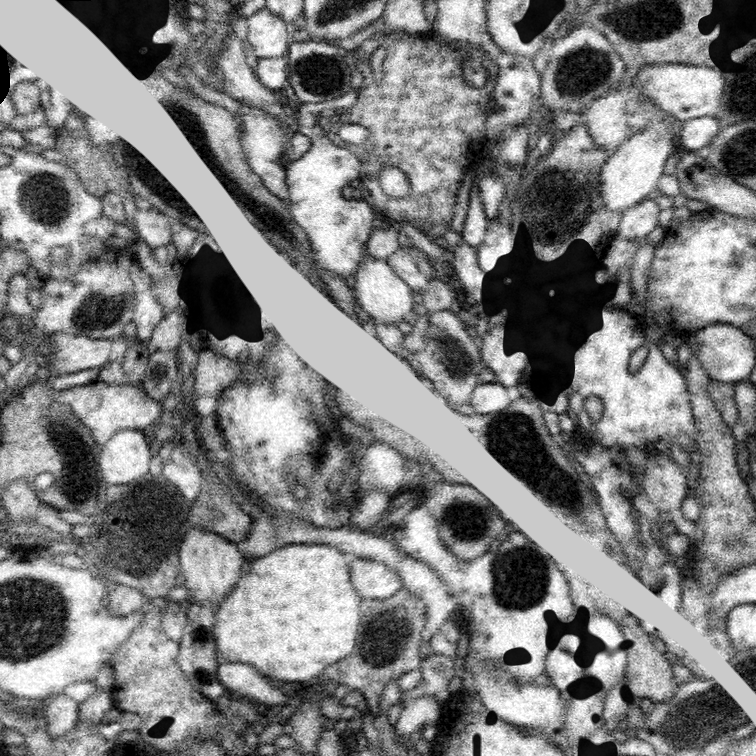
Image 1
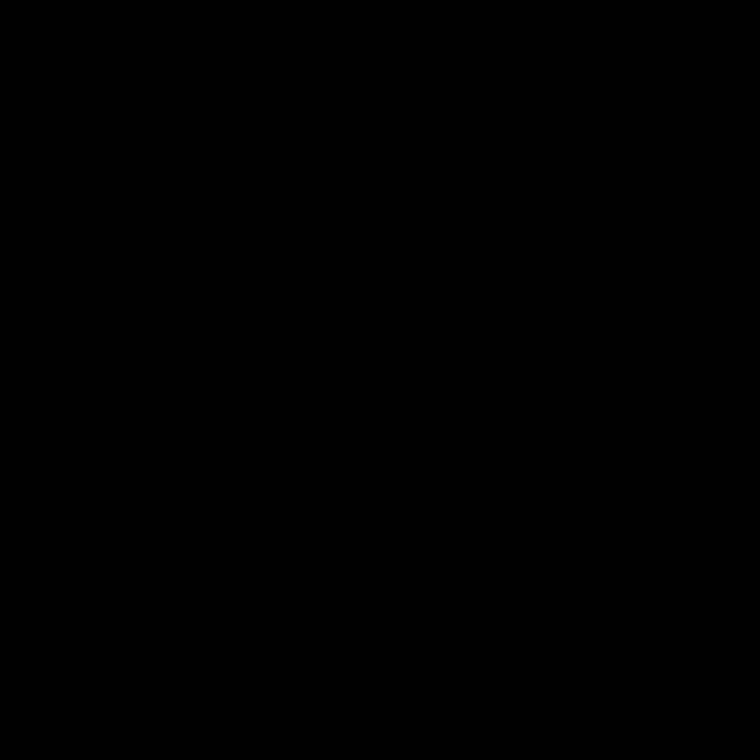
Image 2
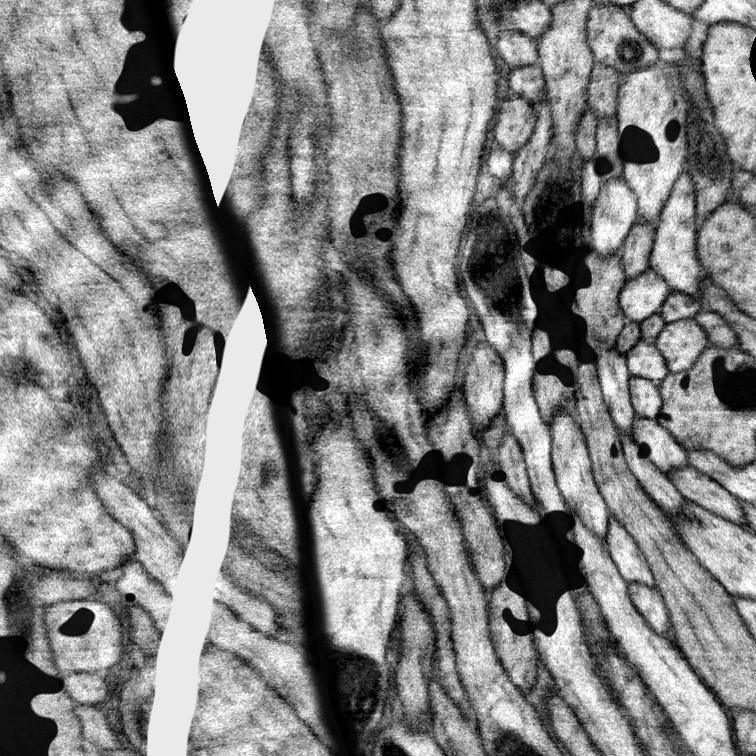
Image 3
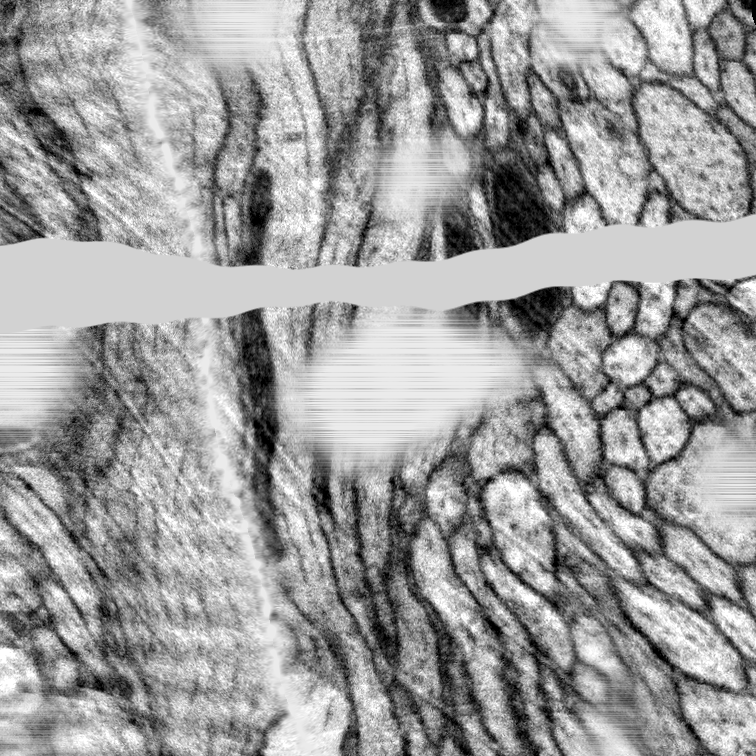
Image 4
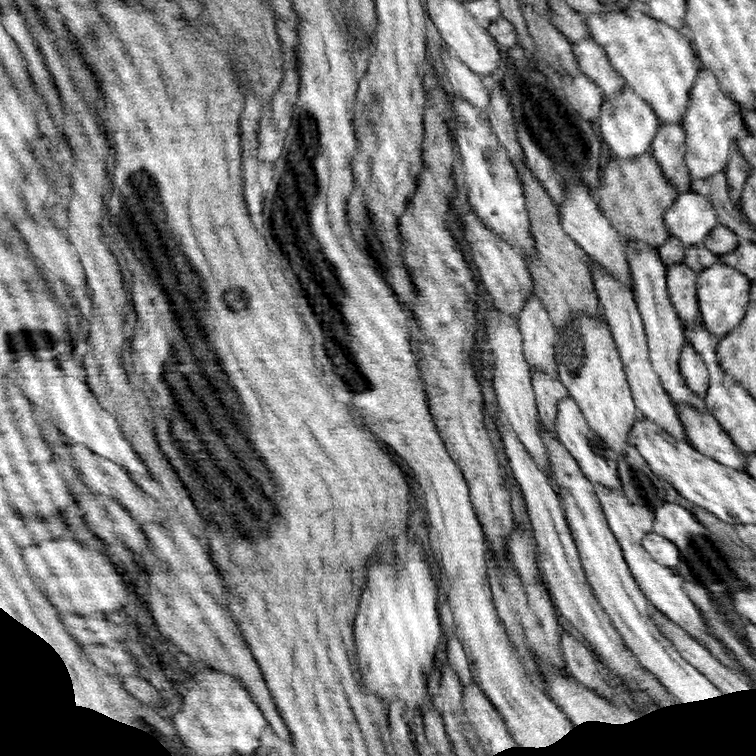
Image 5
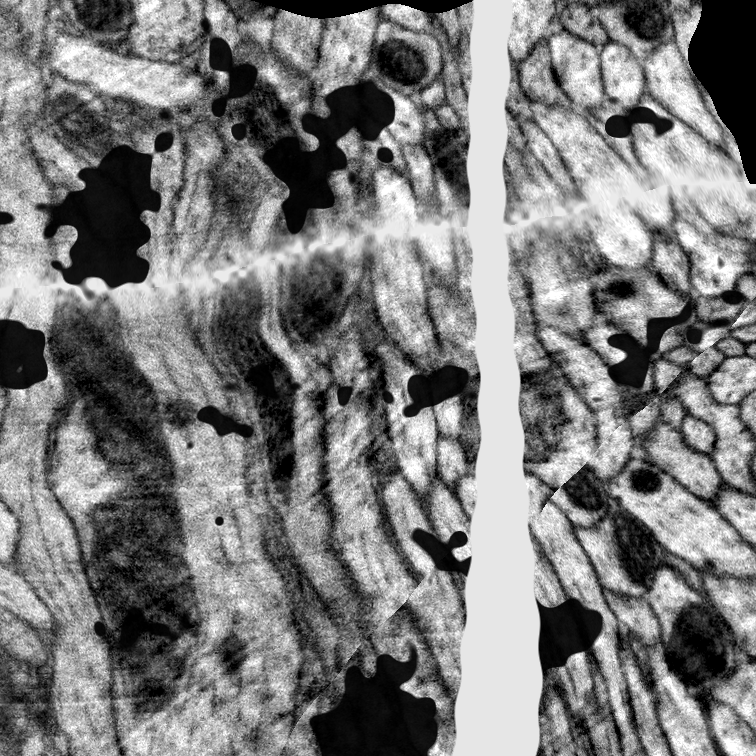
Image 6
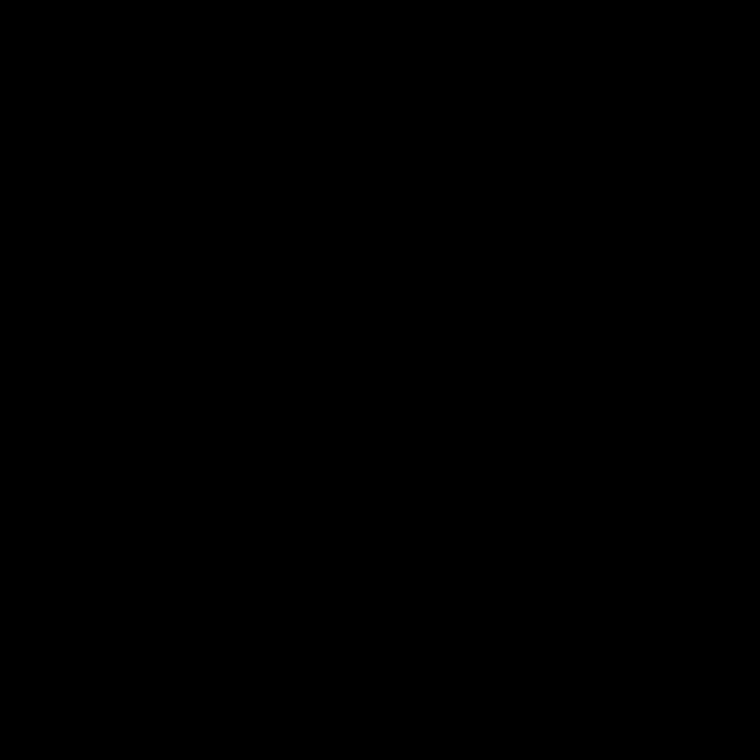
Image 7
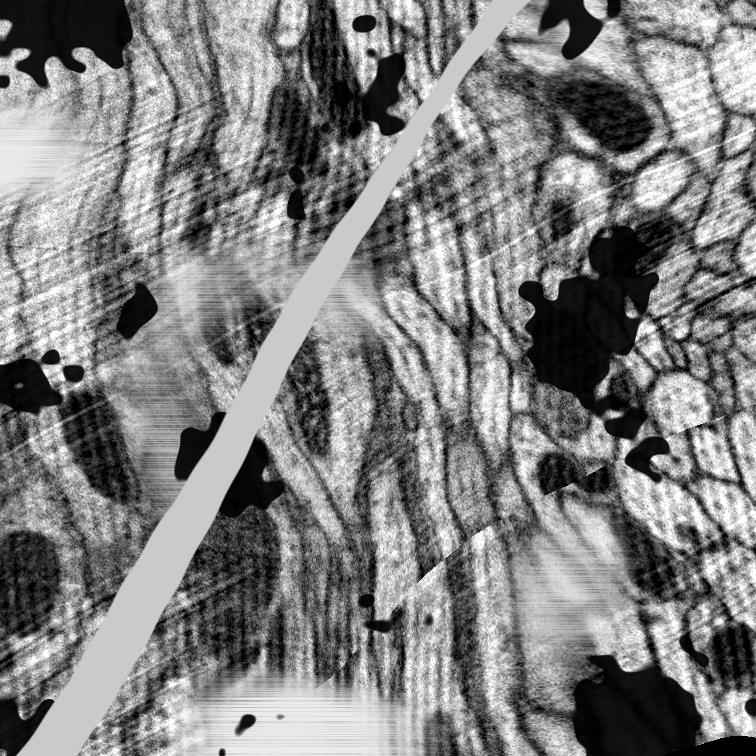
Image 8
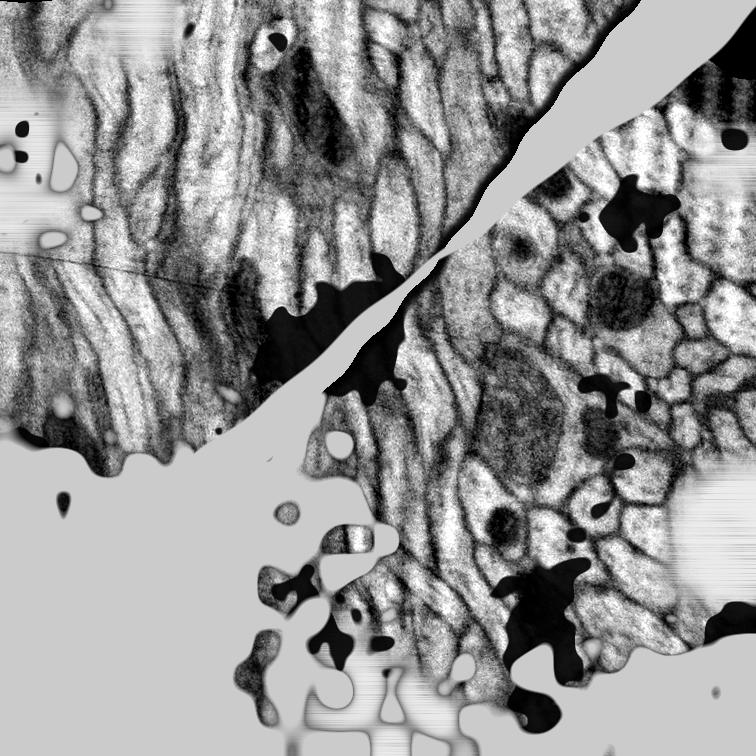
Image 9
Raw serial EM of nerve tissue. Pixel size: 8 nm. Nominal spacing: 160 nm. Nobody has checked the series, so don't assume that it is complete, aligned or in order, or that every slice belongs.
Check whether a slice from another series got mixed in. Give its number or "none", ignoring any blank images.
1

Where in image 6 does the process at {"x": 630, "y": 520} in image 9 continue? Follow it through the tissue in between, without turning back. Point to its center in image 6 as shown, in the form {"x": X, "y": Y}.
{"x": 701, "y": 437}

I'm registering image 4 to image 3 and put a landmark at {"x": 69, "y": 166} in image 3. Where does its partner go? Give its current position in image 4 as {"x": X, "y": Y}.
{"x": 118, "y": 202}

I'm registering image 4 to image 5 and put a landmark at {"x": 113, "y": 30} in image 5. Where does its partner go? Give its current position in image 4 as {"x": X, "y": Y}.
{"x": 84, "y": 68}

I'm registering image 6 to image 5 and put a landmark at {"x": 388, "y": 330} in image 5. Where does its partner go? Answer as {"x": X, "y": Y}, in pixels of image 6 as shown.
{"x": 321, "y": 441}

